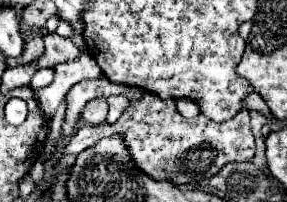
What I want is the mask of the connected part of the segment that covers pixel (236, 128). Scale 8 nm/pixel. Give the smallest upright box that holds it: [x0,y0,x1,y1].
[62,92,254,186]

